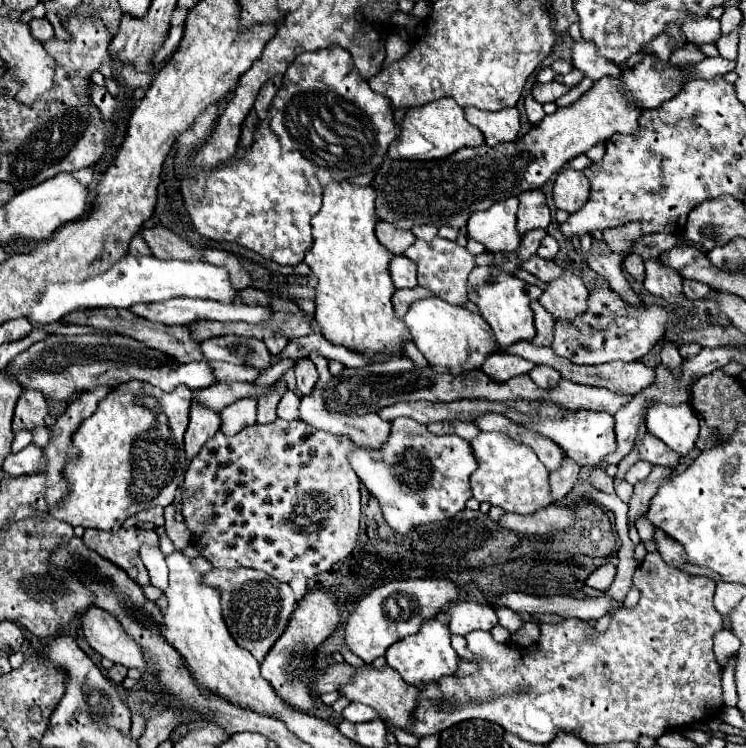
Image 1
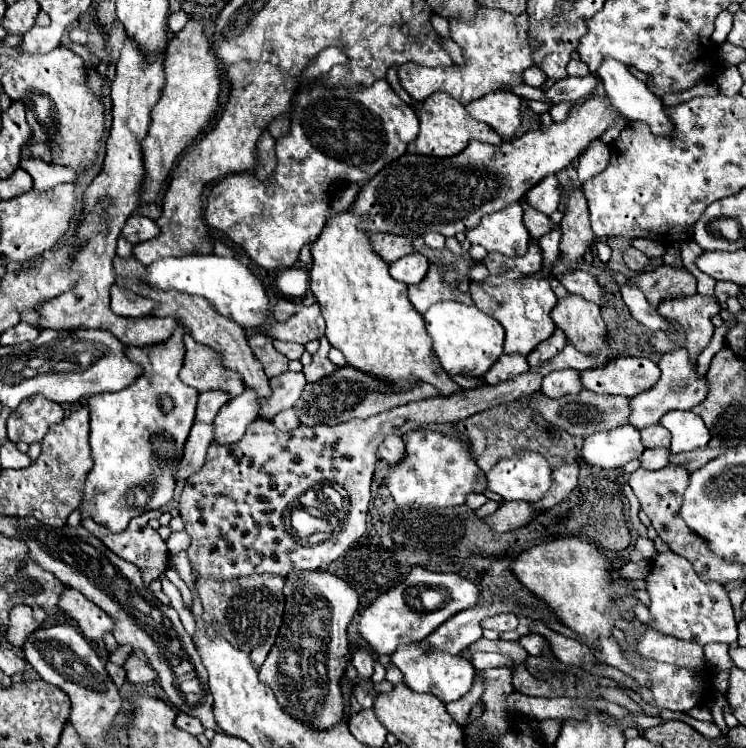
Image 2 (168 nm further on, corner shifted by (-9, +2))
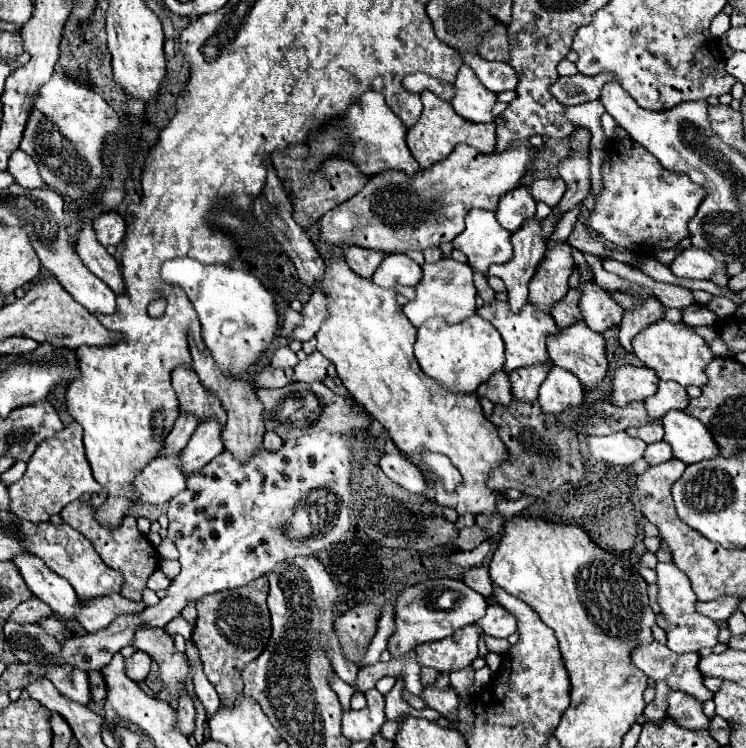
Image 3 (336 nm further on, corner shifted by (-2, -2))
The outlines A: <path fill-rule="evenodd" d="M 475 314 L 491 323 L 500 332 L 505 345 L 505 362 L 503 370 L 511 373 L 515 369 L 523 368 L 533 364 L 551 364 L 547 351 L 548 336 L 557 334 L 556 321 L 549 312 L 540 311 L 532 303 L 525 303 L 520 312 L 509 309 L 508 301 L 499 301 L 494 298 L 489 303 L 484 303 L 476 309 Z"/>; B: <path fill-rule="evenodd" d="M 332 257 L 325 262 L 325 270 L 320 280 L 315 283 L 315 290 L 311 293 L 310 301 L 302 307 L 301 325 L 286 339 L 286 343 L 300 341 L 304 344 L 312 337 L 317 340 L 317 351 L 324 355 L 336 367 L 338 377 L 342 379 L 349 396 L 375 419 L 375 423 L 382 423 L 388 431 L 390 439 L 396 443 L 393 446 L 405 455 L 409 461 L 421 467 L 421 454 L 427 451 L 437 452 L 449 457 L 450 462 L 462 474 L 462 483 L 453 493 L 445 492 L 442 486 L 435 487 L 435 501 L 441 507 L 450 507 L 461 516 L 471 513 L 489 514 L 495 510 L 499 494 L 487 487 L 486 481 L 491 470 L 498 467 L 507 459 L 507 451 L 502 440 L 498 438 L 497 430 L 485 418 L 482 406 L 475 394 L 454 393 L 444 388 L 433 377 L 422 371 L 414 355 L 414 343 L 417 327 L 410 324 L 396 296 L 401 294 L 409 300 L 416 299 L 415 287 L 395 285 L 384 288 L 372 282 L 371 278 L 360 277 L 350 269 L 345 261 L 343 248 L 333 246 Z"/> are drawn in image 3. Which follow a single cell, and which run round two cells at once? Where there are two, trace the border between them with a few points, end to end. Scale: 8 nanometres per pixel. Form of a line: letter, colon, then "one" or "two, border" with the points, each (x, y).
A: one
B: two, border (315, 290), (317, 289), (326, 297), (326, 314), (315, 336)

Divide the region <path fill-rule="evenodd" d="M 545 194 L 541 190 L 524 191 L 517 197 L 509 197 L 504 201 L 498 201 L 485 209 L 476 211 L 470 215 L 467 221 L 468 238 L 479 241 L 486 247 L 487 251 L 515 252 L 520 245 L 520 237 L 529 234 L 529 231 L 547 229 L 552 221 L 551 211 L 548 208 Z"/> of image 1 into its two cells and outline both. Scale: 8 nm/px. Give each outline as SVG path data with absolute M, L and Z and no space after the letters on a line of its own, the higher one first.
M541 190L524 191L518 196L516 229L518 237L529 234L529 231L547 229L552 221L545 194Z
M509 197L504 201L498 201L485 209L484 211L476 211L470 215L467 221L468 238L479 241L486 247L487 251L496 254L497 252L515 252L520 245L520 237L518 237L516 222L519 200L517 197Z

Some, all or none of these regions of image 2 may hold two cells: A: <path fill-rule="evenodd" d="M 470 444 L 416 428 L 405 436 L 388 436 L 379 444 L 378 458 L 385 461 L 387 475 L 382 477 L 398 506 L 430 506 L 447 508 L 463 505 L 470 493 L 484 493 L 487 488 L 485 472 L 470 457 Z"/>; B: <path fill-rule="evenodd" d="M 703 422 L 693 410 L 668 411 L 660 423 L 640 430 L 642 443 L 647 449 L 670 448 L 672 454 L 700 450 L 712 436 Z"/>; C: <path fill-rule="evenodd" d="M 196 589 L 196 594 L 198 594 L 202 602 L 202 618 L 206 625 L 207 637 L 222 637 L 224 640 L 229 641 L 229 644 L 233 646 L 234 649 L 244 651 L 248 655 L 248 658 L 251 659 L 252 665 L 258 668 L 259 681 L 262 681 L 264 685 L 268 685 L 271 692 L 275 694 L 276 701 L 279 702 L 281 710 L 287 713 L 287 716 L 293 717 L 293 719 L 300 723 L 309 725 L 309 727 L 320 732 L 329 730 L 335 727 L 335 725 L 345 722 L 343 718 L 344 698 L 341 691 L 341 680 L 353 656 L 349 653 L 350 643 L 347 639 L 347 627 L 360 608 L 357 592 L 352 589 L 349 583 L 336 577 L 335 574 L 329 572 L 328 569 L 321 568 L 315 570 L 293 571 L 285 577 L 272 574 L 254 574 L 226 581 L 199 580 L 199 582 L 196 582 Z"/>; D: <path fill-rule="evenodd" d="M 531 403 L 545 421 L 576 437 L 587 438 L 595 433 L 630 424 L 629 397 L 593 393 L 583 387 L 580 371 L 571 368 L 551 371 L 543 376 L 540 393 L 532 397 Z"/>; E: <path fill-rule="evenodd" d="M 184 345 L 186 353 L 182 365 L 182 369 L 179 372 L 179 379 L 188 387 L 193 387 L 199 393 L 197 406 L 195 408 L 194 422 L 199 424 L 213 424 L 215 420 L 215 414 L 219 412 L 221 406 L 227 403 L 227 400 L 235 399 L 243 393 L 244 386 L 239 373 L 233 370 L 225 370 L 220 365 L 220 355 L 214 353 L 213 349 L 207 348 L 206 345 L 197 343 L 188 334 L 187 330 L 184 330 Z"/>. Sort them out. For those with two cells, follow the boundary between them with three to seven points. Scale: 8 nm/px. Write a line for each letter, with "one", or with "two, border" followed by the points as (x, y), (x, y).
A: two, border (403, 437), (405, 445), (404, 458), (397, 463), (387, 466)
B: two, border (659, 424), (662, 424), (670, 434), (670, 447)
C: two, border (284, 577), (282, 587), (284, 609), (281, 624), (274, 643), (259, 668)
D: two, border (583, 388), (575, 394), (566, 394), (558, 398), (550, 398), (540, 393)
E: two, border (199, 394), (205, 390), (218, 389), (230, 398)

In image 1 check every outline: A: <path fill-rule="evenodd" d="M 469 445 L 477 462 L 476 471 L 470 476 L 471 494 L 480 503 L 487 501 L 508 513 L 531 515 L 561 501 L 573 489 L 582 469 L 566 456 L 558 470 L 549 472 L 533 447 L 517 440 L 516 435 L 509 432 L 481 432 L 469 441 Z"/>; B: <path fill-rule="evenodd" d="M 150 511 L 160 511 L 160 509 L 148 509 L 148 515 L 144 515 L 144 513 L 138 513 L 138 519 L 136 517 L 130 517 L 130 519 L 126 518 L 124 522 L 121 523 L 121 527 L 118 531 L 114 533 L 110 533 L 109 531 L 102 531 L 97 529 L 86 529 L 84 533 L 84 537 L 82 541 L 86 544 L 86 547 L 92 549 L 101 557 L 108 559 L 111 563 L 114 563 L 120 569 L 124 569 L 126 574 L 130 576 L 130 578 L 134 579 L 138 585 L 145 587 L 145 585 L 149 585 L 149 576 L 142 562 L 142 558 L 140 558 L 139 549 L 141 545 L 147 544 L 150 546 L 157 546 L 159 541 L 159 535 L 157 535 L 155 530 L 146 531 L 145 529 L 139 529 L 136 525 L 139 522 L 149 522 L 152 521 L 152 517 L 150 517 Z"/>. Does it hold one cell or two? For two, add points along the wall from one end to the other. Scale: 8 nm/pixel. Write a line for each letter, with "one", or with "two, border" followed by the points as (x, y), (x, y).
A: two, border (550, 472), (548, 481), (554, 502)
B: one

